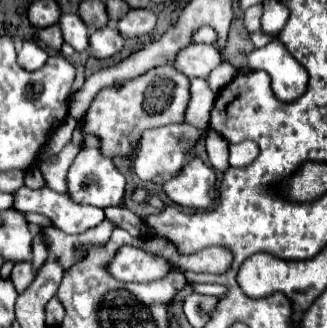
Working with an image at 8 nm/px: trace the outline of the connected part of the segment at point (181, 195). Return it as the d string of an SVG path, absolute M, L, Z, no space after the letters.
M194 158L178 176L164 182L164 192L184 208L208 210L216 202L216 172Z

